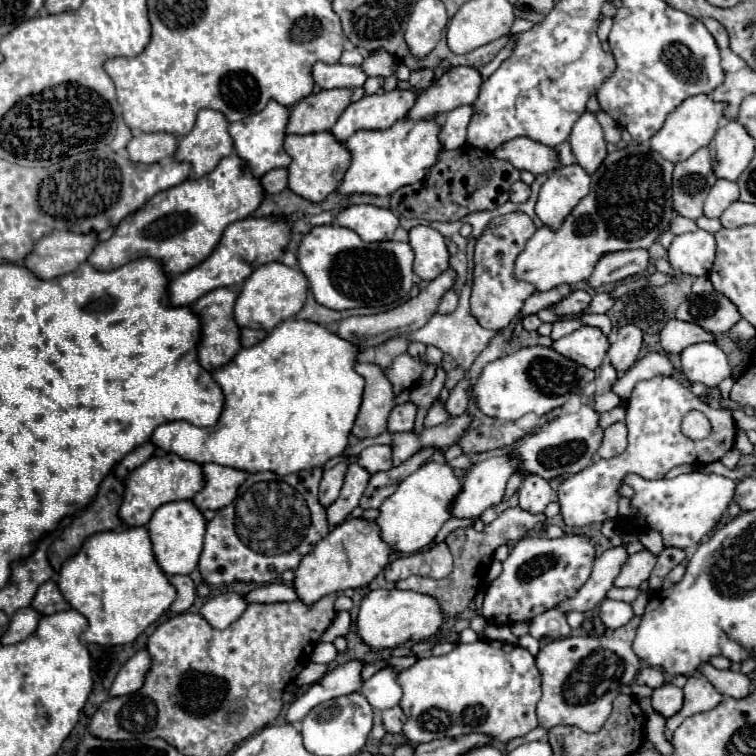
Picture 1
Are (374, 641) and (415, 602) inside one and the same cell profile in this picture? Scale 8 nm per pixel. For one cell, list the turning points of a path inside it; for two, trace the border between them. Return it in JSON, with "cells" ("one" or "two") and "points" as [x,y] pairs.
{"cells":"one","points":[[376,633],[408,610]]}

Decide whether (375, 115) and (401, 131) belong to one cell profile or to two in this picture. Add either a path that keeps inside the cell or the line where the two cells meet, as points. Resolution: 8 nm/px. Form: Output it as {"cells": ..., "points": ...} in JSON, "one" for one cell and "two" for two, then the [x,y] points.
{"cells":"two","points":[[345,142],[357,131],[390,129],[399,119],[407,117]]}

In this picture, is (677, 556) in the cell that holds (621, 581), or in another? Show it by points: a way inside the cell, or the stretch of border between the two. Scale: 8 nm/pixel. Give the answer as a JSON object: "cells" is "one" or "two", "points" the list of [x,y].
{"cells":"two","points":[[646,587],[649,577],[652,575],[653,569],[657,564],[657,555]]}

